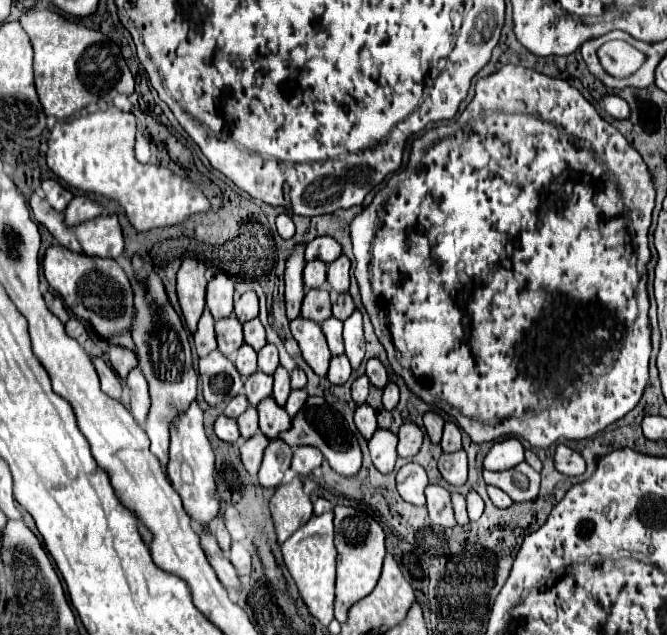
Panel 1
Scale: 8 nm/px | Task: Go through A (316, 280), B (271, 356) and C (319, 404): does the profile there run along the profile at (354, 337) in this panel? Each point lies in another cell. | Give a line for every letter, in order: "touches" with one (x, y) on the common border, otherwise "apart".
A: apart
B: apart
C: apart

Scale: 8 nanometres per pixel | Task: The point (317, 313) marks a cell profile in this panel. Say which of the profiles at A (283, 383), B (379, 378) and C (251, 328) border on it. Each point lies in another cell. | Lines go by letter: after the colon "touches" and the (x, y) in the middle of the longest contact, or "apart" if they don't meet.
A: apart
B: apart
C: apart

